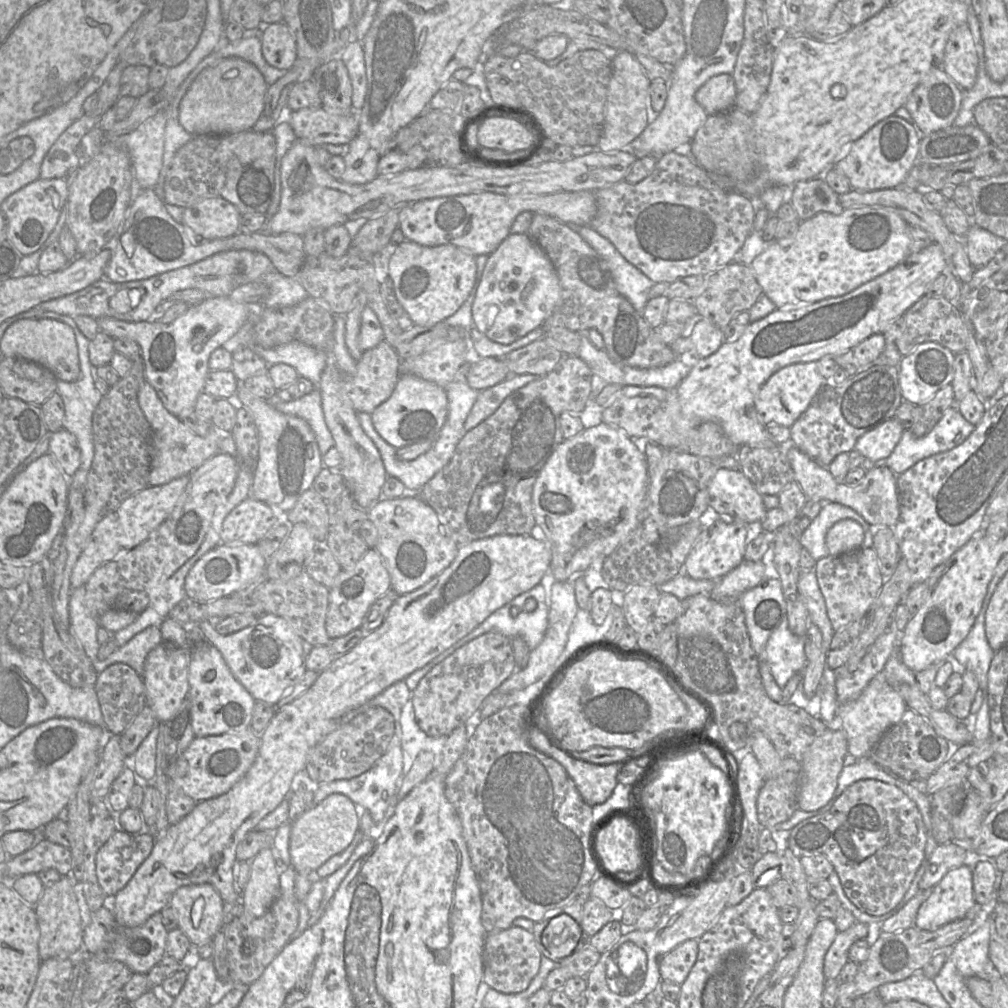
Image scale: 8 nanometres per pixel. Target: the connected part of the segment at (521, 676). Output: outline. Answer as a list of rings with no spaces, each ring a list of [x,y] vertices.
[[[571,581],[555,582],[552,586],[548,627],[542,642],[530,651],[528,664],[525,668],[515,671],[508,679],[506,679],[495,692],[510,694],[515,691],[524,689],[540,678],[542,678],[547,670],[553,666],[564,651],[568,640],[568,633],[572,626],[579,607],[576,601],[574,586]]]

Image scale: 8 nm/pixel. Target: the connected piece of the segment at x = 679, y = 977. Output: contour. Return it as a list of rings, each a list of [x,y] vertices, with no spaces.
[[[686,940],[665,954],[659,963],[662,981],[681,985],[695,964],[697,955],[697,940]]]

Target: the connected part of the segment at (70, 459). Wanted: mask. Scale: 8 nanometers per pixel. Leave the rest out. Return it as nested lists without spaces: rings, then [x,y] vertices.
[[[60,429],[50,434],[49,452],[66,476],[72,476],[81,464],[81,451],[75,435]]]

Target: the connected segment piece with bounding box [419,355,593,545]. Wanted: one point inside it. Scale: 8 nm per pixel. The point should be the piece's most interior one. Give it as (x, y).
(485, 489)

